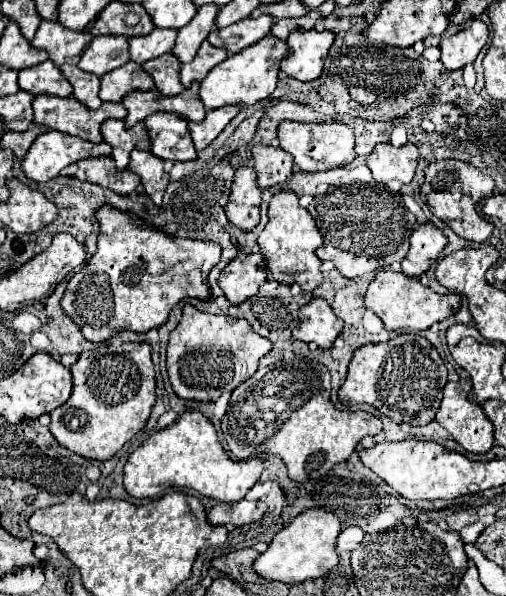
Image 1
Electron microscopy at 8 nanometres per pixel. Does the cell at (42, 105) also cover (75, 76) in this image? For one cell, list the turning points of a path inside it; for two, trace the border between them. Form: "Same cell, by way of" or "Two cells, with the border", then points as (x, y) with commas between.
Two cells, with the border (72, 95), (75, 97), (75, 100), (84, 104), (89, 110), (98, 110), (102, 103)

